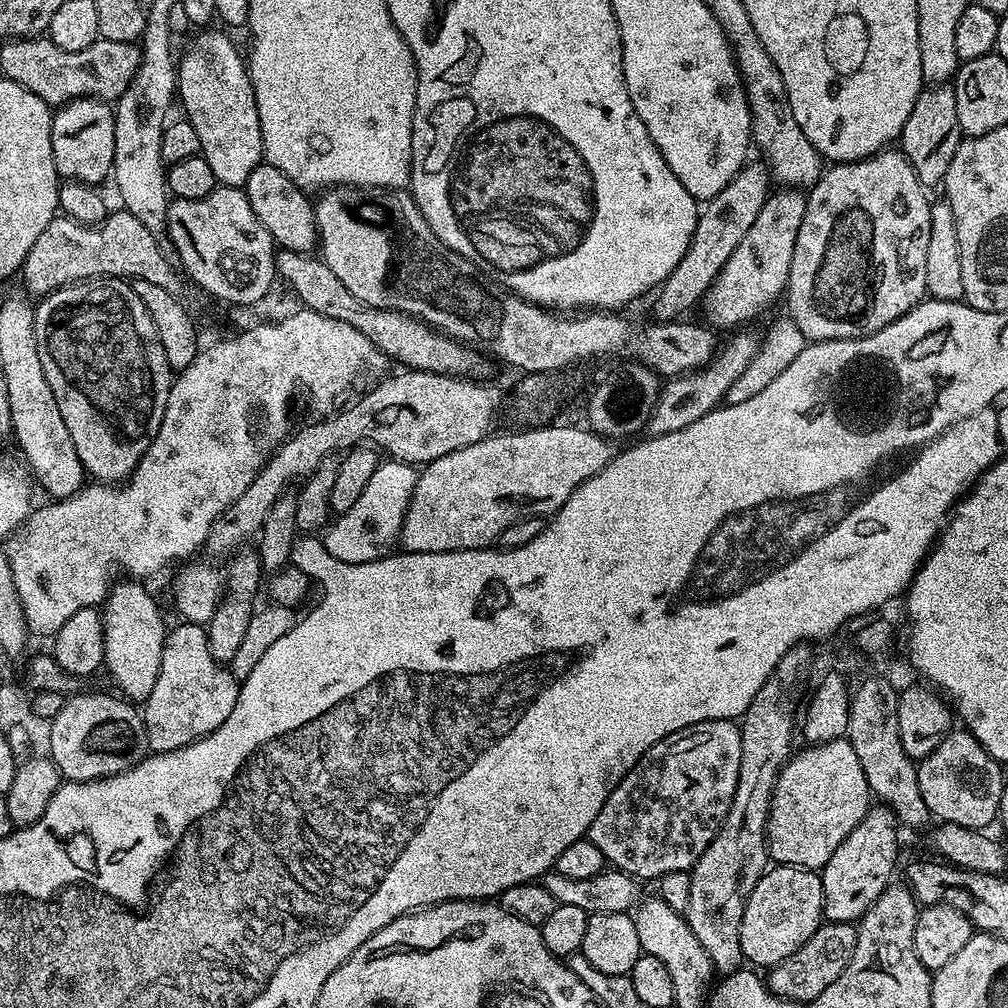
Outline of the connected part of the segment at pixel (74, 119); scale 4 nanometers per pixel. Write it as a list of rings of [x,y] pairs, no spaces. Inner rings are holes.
[[[85,98],[57,107],[52,118],[52,153],[57,173],[65,181],[103,185],[114,162],[115,115],[111,103]]]

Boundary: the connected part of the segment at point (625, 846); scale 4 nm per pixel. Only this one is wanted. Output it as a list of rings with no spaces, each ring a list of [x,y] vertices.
[[[704,720],[700,724],[686,726],[674,734],[662,738],[662,742],[658,742],[650,750],[646,750],[644,757],[618,781],[616,789],[610,794],[610,798],[606,798],[602,810],[598,810],[598,818],[594,818],[594,822],[589,826],[587,839],[591,840],[594,846],[598,846],[598,850],[602,850],[605,861],[613,869],[619,869],[626,875],[635,877],[640,882],[644,882],[644,880],[652,880],[652,882],[659,881],[661,876],[670,874],[671,871],[686,871],[691,873],[692,867],[696,865],[698,858],[706,850],[706,846],[710,846],[710,842],[718,834],[718,830],[726,818],[727,811],[730,810],[731,800],[734,798],[735,786],[738,785],[738,770],[741,755],[742,738],[740,737],[740,728],[731,720]]]

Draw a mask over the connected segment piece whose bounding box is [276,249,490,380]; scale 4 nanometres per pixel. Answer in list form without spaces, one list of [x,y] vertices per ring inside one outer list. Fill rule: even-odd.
[[[281,249],[276,256],[277,277],[290,286],[303,307],[354,326],[360,333],[370,338],[381,355],[390,356],[402,363],[399,365],[411,371],[434,372],[444,376],[459,376],[475,380],[488,378],[489,364],[484,359],[479,359],[476,356],[478,354],[471,347],[437,332],[419,317],[364,305],[360,299],[350,294],[350,290],[342,285],[334,272],[321,259],[312,258],[315,257],[284,249]]]

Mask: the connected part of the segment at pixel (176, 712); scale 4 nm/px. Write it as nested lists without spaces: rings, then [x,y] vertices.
[[[185,622],[178,624],[173,632],[171,629],[165,635],[162,666],[158,666],[158,682],[154,682],[154,690],[150,690],[150,698],[142,704],[146,738],[153,753],[178,750],[218,730],[218,726],[222,726],[222,722],[230,718],[230,710],[234,710],[240,693],[241,681],[233,676],[225,665],[218,663],[214,654],[210,652],[207,631],[198,624]]]

